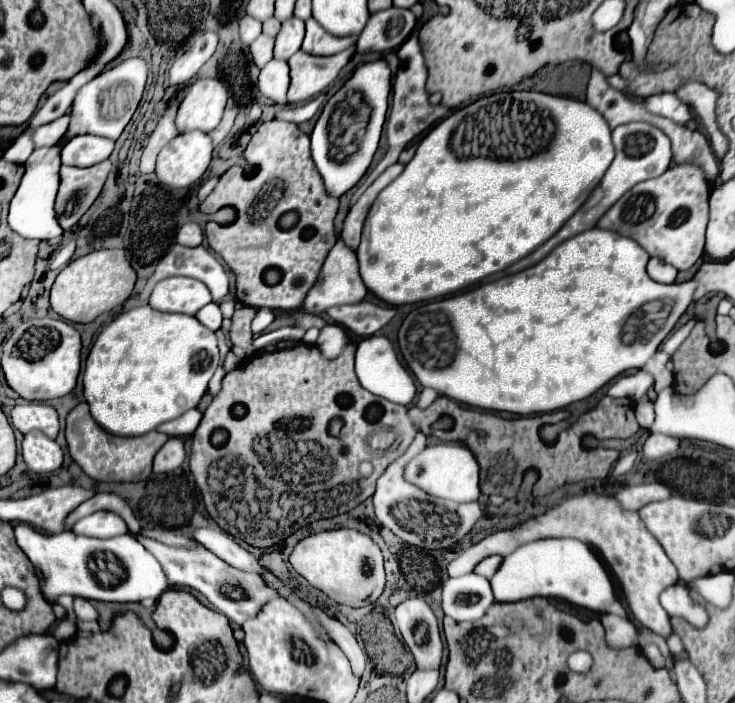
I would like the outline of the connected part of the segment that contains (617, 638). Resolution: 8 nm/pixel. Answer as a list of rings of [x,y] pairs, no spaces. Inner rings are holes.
[[[604,614],[600,620],[602,620],[602,626],[606,628],[606,640],[612,648],[636,646],[636,626],[628,618]]]

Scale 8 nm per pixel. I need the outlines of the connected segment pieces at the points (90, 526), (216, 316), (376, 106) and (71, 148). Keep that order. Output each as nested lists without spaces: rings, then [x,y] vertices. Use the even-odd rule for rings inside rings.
[[[94,512],[90,516],[84,516],[74,524],[72,532],[88,538],[110,538],[130,534],[126,522],[114,512]]]
[[[216,302],[206,304],[206,306],[196,314],[196,318],[198,318],[200,324],[204,324],[204,326],[210,328],[210,330],[218,330],[218,328],[222,326],[222,312],[220,312],[220,308],[218,308]]]
[[[384,58],[366,62],[358,66],[350,80],[328,100],[320,118],[316,120],[316,126],[310,134],[312,160],[332,196],[340,198],[344,192],[348,192],[370,166],[386,118],[390,86],[392,72],[388,62]]]
[[[74,136],[64,148],[62,148],[62,164],[66,166],[94,166],[102,160],[106,160],[114,150],[114,142],[100,138],[100,136]]]

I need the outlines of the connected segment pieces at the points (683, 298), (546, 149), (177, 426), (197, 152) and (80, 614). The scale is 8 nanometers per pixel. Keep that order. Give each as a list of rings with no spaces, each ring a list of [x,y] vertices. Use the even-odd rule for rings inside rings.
[[[590,228],[590,230],[586,230],[586,232],[580,232],[580,234],[576,234],[576,236],[572,236],[572,238],[568,238],[568,240],[564,240],[560,246],[556,246],[544,260],[540,260],[536,266],[532,266],[532,268],[528,268],[528,270],[522,270],[522,272],[518,272],[518,274],[512,274],[512,276],[504,276],[504,278],[498,278],[498,280],[494,280],[494,282],[488,282],[488,284],[482,284],[482,286],[478,286],[478,288],[472,288],[472,290],[468,290],[468,292],[462,292],[462,294],[456,294],[456,296],[450,296],[450,298],[446,298],[446,300],[438,300],[438,302],[434,302],[434,308],[442,308],[440,312],[444,312],[446,316],[448,316],[448,320],[450,320],[450,324],[454,324],[454,336],[456,336],[456,356],[454,356],[454,364],[450,364],[450,368],[422,368],[422,364],[418,364],[418,362],[414,362],[414,360],[408,360],[406,364],[408,364],[408,368],[414,372],[414,376],[418,378],[418,382],[422,384],[422,386],[430,386],[430,388],[434,388],[440,396],[446,396],[446,398],[450,398],[450,400],[456,400],[456,402],[460,402],[460,404],[468,404],[468,406],[474,406],[474,408],[480,408],[480,410],[498,410],[498,412],[514,412],[514,414],[536,414],[536,412],[552,412],[552,410],[558,410],[558,408],[562,408],[562,406],[568,406],[568,404],[572,404],[572,402],[578,402],[578,400],[584,400],[584,398],[588,398],[590,394],[594,394],[598,388],[602,388],[606,382],[610,382],[614,376],[618,376],[618,374],[622,374],[622,372],[626,372],[626,370],[636,369],[637,372],[634,374],[626,374],[626,376],[620,376],[620,378],[616,378],[612,384],[610,384],[610,388],[608,388],[608,396],[644,396],[646,394],[646,390],[648,390],[648,386],[652,386],[652,376],[647,371],[643,371],[642,367],[652,358],[650,354],[654,354],[656,352],[656,348],[660,346],[660,342],[668,336],[668,332],[674,328],[674,324],[676,324],[676,320],[682,316],[682,312],[688,308],[688,304],[692,302],[692,292],[694,292],[694,284],[692,282],[682,282],[682,284],[658,284],[658,282],[654,282],[654,280],[650,280],[648,278],[648,274],[646,274],[646,262],[648,262],[648,254],[632,240],[632,238],[626,238],[626,236],[620,236],[620,234],[614,234],[614,232],[610,232],[610,230],[602,230],[602,228]],[[650,300],[670,300],[672,302],[672,310],[670,310],[670,304],[662,304],[662,302],[650,302]],[[652,332],[656,332],[648,342],[634,342],[628,344],[630,340],[634,340],[634,338],[644,338],[644,336],[648,336],[648,334],[652,334]]]
[[[504,92],[504,94],[492,94],[486,98],[480,98],[446,120],[442,120],[438,126],[434,126],[420,142],[414,158],[406,164],[404,172],[388,184],[372,204],[368,218],[366,218],[366,230],[362,232],[360,246],[356,250],[356,258],[360,264],[360,274],[366,284],[366,288],[376,294],[380,300],[392,304],[392,306],[402,306],[402,304],[416,304],[416,302],[426,302],[434,298],[442,298],[448,294],[454,294],[458,290],[464,290],[482,278],[502,272],[510,264],[518,262],[520,258],[528,256],[534,252],[540,244],[544,244],[552,234],[556,234],[562,224],[582,206],[582,202],[590,196],[590,192],[598,186],[600,178],[608,170],[610,162],[614,158],[614,146],[610,140],[610,128],[606,120],[602,120],[602,114],[590,108],[586,102],[572,100],[572,98],[562,98],[562,96],[550,96],[550,94],[540,94],[540,92]]]
[[[194,408],[194,410],[188,410],[188,412],[184,412],[182,416],[170,420],[170,422],[160,424],[156,430],[158,430],[158,432],[164,432],[164,434],[168,434],[168,436],[180,436],[180,438],[192,436],[192,432],[194,432],[194,430],[198,428],[198,424],[200,424],[200,418],[202,418],[202,412]]]
[[[186,132],[170,140],[156,162],[160,184],[170,188],[186,188],[196,184],[212,160],[212,140],[204,132]]]
[[[74,598],[74,612],[76,620],[98,620],[98,612],[86,598]]]

